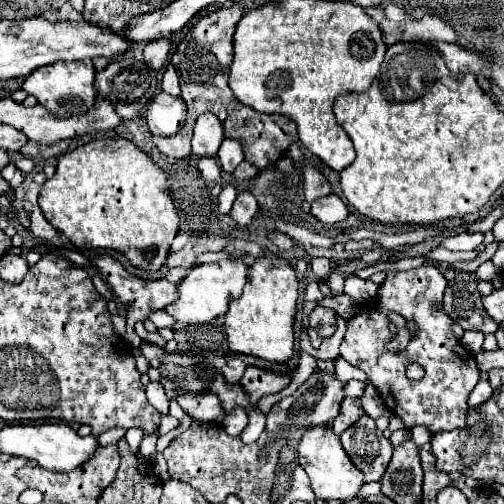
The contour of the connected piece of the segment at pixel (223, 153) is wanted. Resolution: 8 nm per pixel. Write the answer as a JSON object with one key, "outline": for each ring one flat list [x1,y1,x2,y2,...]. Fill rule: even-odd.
{"outline":[[226,138,226,140,220,144,216,158,218,158,218,164,220,164,220,168,222,168,224,172,234,172,234,168,244,160,240,142]]}

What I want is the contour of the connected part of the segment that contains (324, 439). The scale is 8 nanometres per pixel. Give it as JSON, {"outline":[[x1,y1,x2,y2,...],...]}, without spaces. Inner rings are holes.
{"outline":[[326,426,310,428,304,432,302,442,298,444,298,462,306,470,316,498,322,498,326,502,352,500,364,486,364,474,352,464,350,456,344,452,340,438,332,430,326,430]]}

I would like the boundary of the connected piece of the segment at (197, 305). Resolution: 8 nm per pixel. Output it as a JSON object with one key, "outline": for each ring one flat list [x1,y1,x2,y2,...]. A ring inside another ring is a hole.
{"outline":[[220,260,216,264,198,264,188,270,184,280,176,286,178,298,164,308,166,314,170,314,178,326,188,324,204,324,212,318,226,314,228,300,238,298,242,294,242,288,246,284,246,264,240,260]]}

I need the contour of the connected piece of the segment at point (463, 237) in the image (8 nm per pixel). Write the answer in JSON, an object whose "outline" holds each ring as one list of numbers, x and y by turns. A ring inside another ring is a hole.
{"outline":[[460,234,460,236,448,236,448,238,442,238,440,246,446,248,446,250,462,250,462,252,468,252,468,250,476,250,484,240,484,234]]}

